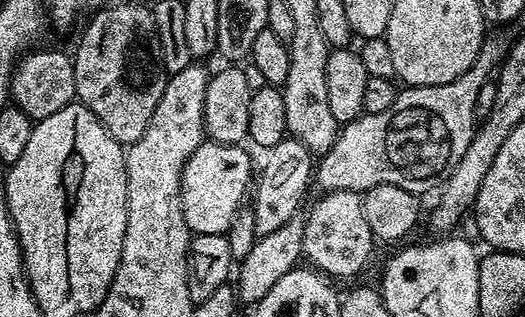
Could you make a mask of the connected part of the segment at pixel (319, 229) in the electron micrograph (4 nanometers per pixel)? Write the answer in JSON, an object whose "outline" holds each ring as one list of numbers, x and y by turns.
{"outline":[[330,191,304,216,303,252,318,272,329,275,353,275,369,259,375,240,363,217,361,195,356,191]]}

